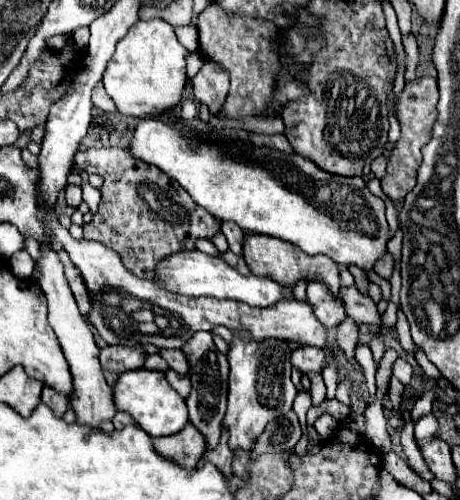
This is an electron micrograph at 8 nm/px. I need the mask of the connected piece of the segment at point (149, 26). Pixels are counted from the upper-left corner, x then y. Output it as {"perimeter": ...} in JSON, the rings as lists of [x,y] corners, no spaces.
{"perimeter":[[[161,19],[137,21],[117,43],[117,49],[111,61],[107,63],[103,75],[105,91],[113,99],[117,111],[125,117],[143,117],[159,115],[163,111],[171,111],[173,107],[177,107],[187,81],[187,55],[189,53],[185,51],[185,47],[181,47],[169,23]]]}

